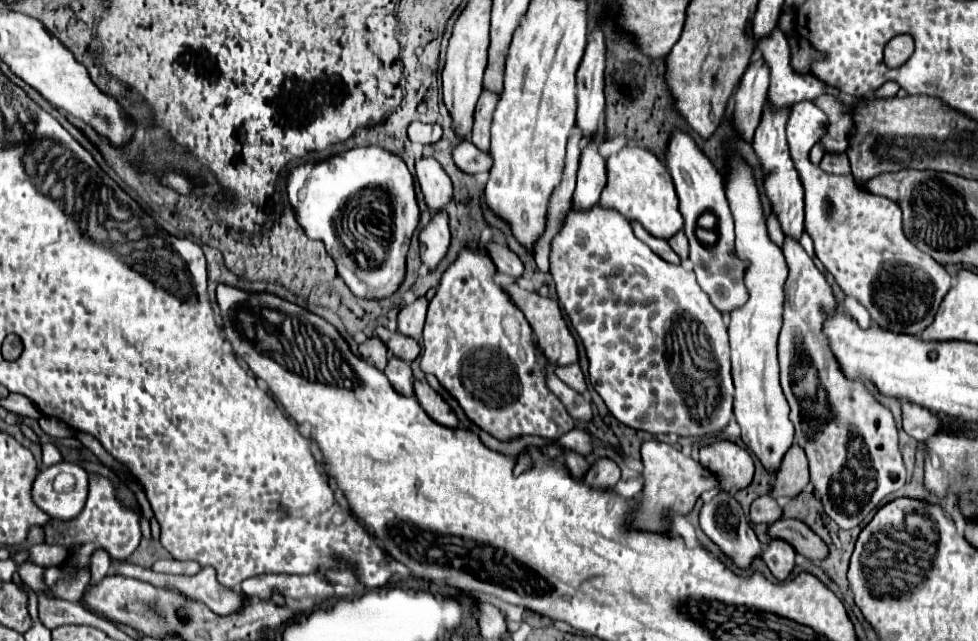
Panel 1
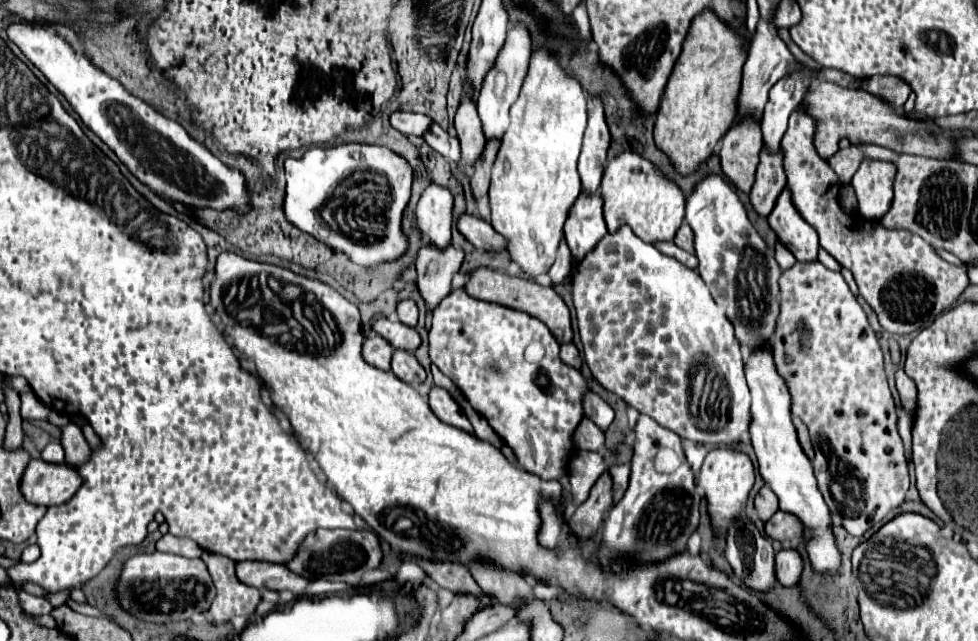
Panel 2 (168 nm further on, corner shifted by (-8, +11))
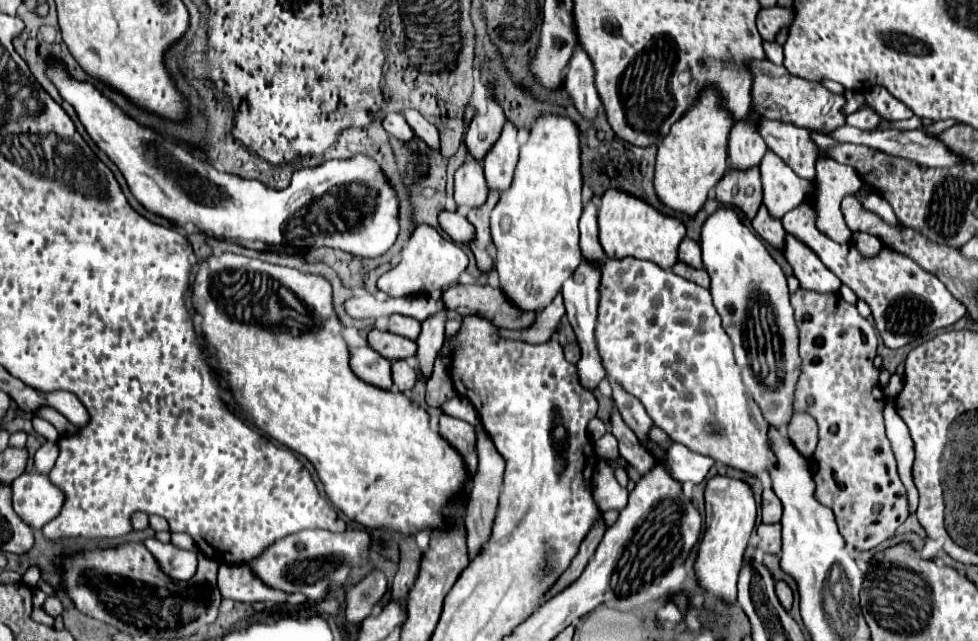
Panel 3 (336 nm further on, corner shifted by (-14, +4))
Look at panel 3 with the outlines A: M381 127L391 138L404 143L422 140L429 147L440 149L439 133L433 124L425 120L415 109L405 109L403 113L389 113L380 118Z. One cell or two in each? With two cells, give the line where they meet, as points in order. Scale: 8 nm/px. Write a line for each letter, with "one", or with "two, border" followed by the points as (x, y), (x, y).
A: two, border (403, 113), (404, 120), (416, 139)

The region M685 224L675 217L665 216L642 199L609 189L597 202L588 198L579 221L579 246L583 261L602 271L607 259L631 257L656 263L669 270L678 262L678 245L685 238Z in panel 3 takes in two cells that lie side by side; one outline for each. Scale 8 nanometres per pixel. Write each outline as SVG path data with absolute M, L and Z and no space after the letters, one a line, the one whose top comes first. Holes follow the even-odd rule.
M609 189L597 202L599 242L607 259L631 257L648 260L664 270L671 269L679 261L678 245L687 232L681 220L665 216L642 199L619 189Z
M588 198L579 221L579 246L583 261L602 271L607 263L607 256L599 242L597 207L595 198Z

